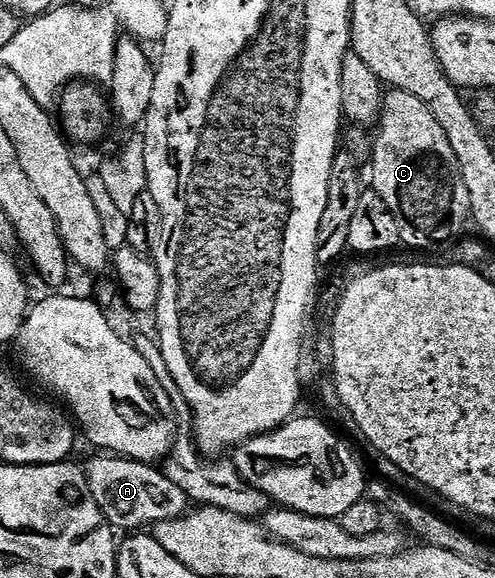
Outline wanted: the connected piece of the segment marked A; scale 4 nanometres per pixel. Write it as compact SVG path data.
M110 453L97 457L101 458L91 459L89 466L84 467L85 479L89 482L91 496L114 531L141 532L144 526L152 528L163 520L181 518L190 509L191 500L175 480L168 478L164 469Z

